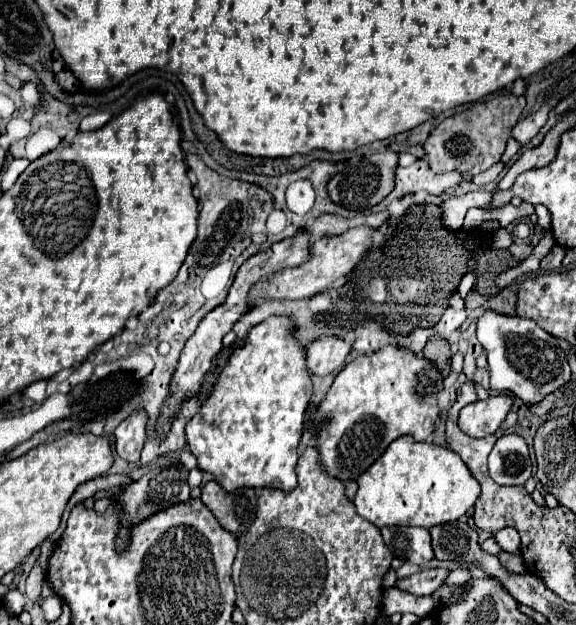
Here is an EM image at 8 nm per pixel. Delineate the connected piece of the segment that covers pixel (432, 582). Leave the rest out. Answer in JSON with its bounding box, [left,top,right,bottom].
[397,569,449,595]

